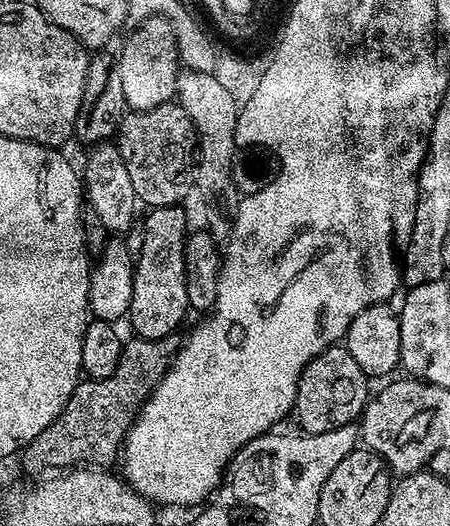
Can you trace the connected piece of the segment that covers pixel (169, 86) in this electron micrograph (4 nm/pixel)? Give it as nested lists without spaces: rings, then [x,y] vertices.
[[[153,16],[149,20],[139,23],[134,30],[135,32],[127,38],[126,45],[122,48],[122,53],[117,53],[116,79],[119,86],[124,90],[127,109],[143,112],[144,110],[152,110],[161,104],[169,104],[175,99],[180,61],[175,25],[165,16]]]

